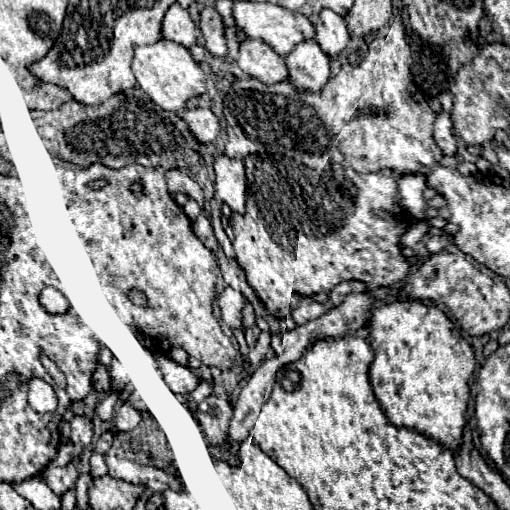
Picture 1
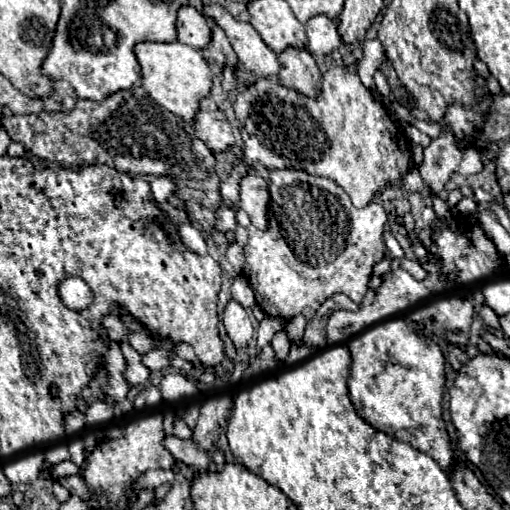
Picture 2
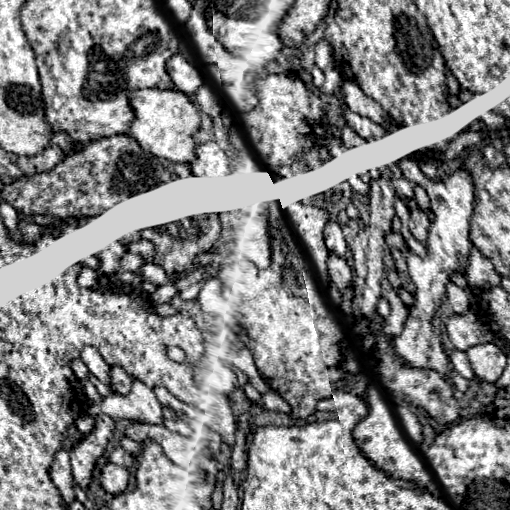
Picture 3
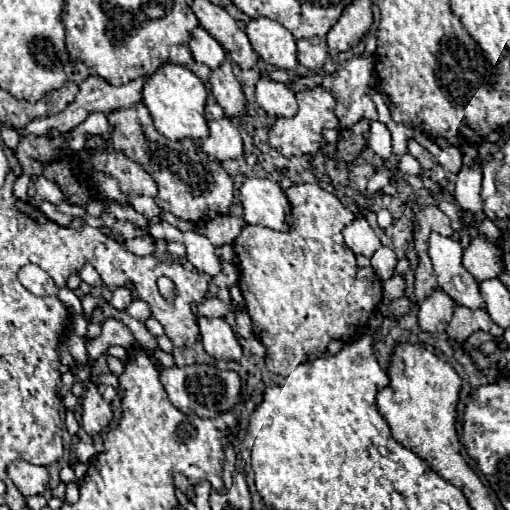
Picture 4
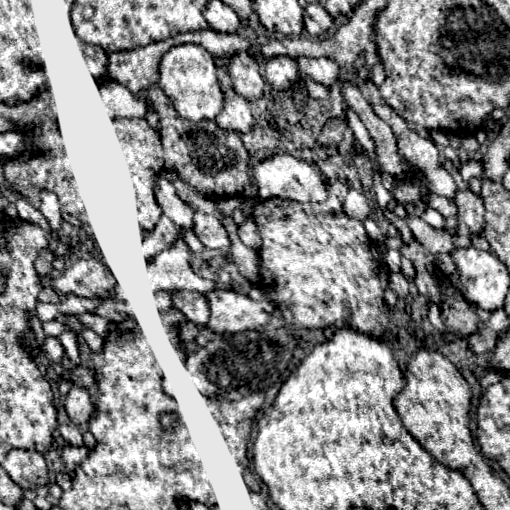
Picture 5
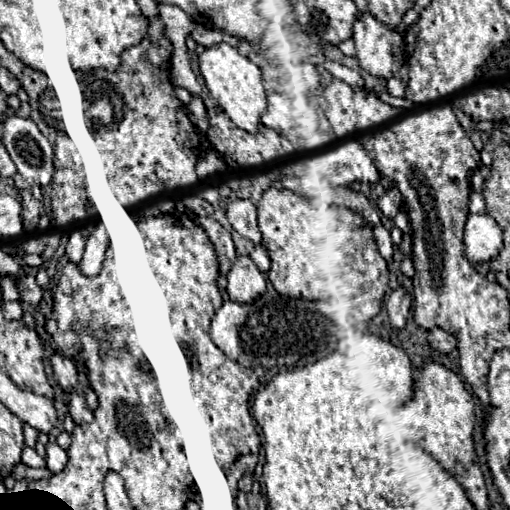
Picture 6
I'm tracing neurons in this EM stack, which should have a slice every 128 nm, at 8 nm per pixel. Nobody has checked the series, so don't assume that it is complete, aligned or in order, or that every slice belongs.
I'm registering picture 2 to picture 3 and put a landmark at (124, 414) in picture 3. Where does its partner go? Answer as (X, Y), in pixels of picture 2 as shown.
(140, 359)

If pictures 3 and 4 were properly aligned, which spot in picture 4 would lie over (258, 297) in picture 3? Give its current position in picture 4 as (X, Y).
(256, 258)

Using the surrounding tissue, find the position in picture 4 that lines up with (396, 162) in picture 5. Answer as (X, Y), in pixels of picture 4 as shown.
(389, 202)

